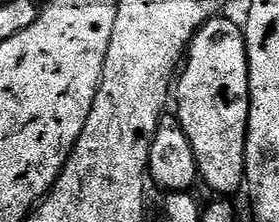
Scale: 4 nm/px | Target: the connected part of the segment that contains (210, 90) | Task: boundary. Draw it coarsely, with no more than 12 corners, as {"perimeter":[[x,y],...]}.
{"perimeter":[[243,28],[194,34],[176,114],[199,180],[246,178],[250,74]]}

